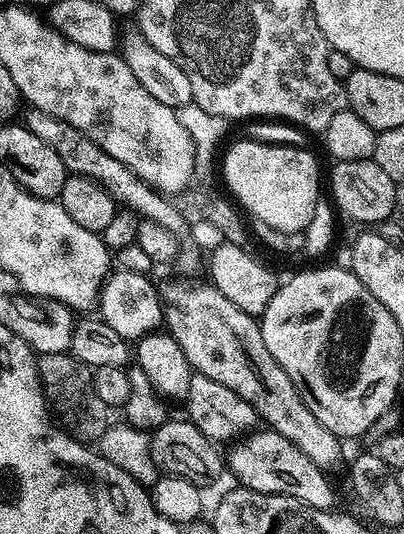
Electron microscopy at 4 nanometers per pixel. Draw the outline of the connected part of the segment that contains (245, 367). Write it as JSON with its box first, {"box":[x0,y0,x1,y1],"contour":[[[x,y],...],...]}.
{"box":[160,281,343,471],"contour":[[[170,281],[166,286],[161,286],[160,296],[164,306],[165,328],[176,339],[176,343],[180,343],[180,351],[184,351],[191,370],[208,375],[208,379],[216,379],[216,383],[224,383],[224,387],[236,391],[236,395],[250,404],[269,428],[284,435],[284,439],[296,443],[296,447],[300,447],[300,451],[304,451],[304,455],[308,455],[308,459],[312,459],[312,463],[316,463],[323,471],[330,471],[342,457],[343,442],[335,433],[328,431],[328,427],[324,427],[324,423],[320,423],[312,411],[308,411],[304,399],[298,394],[298,388],[292,379],[288,379],[284,367],[280,367],[280,363],[272,359],[268,347],[264,347],[262,327],[256,318],[240,311],[236,303],[224,299],[224,295],[220,295],[220,291],[216,291],[209,283],[203,283],[197,289],[182,281]]]}

